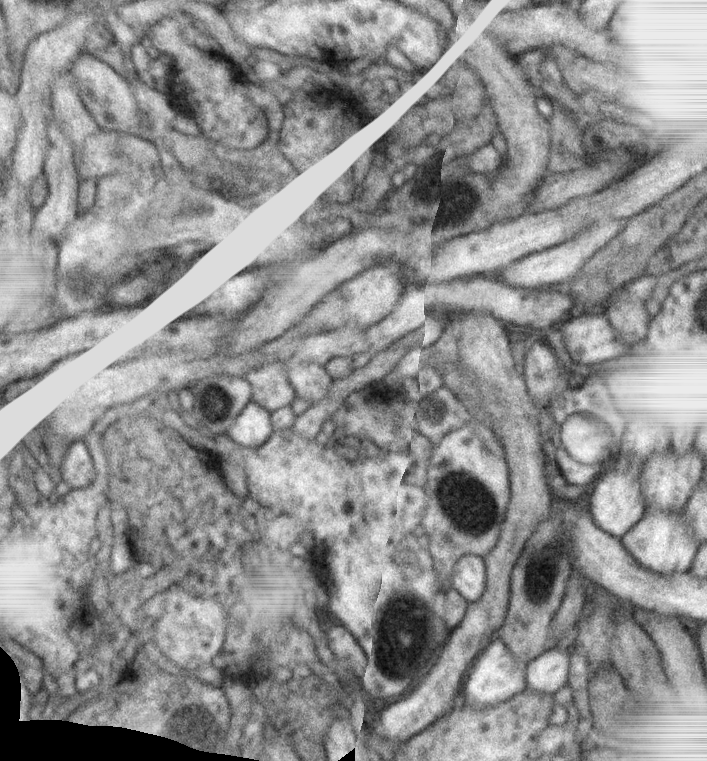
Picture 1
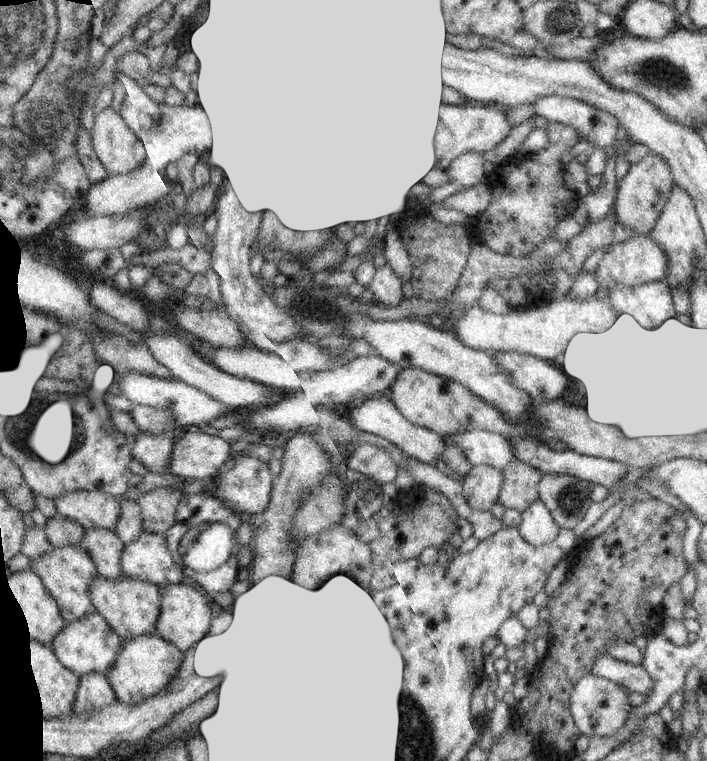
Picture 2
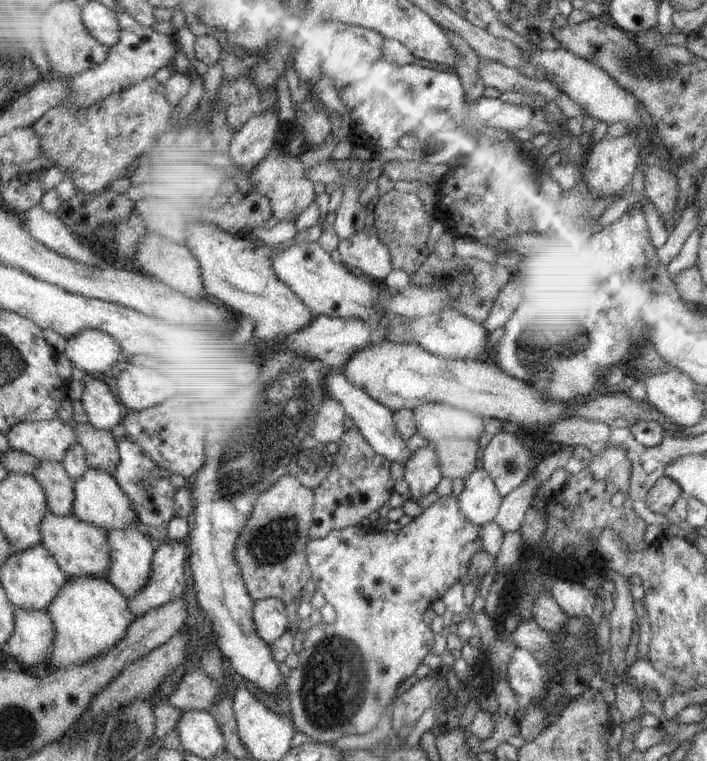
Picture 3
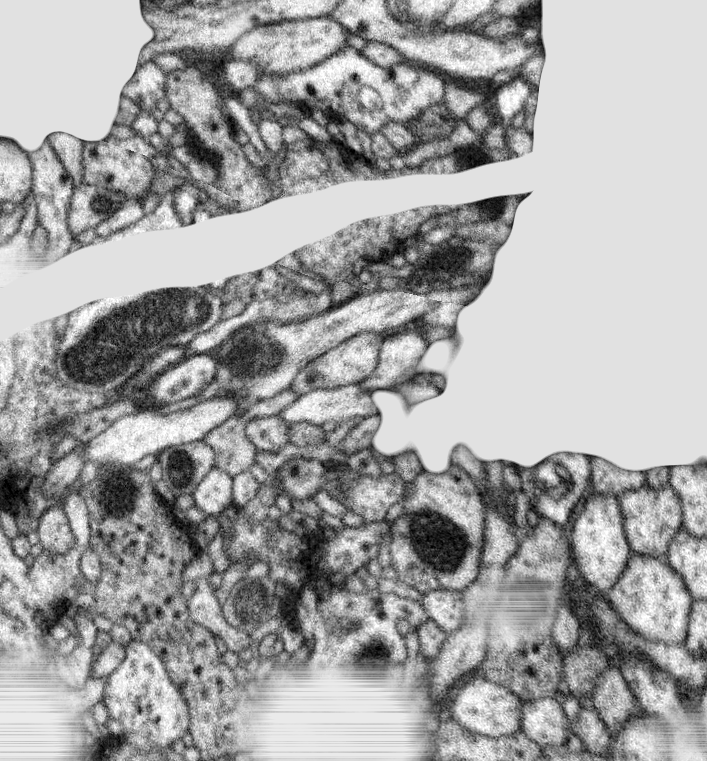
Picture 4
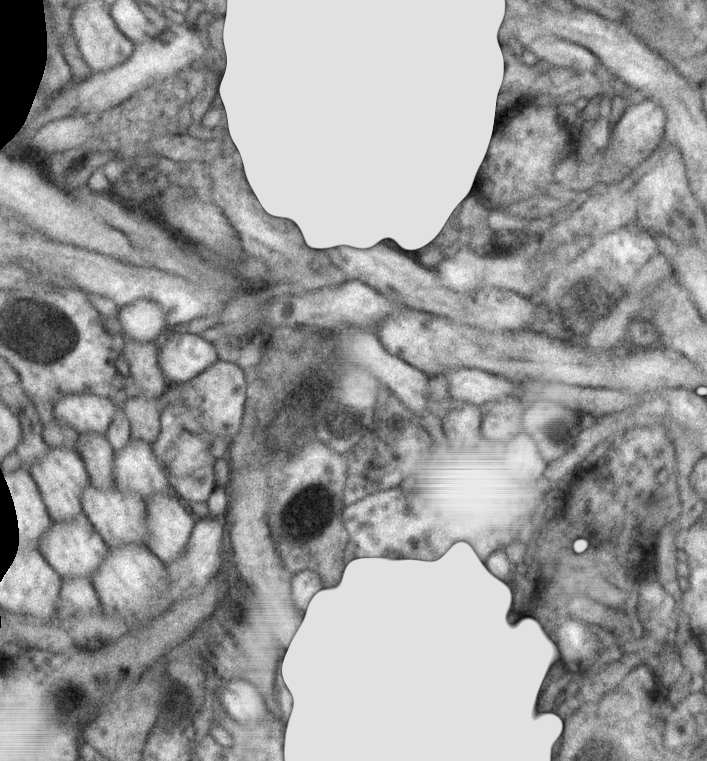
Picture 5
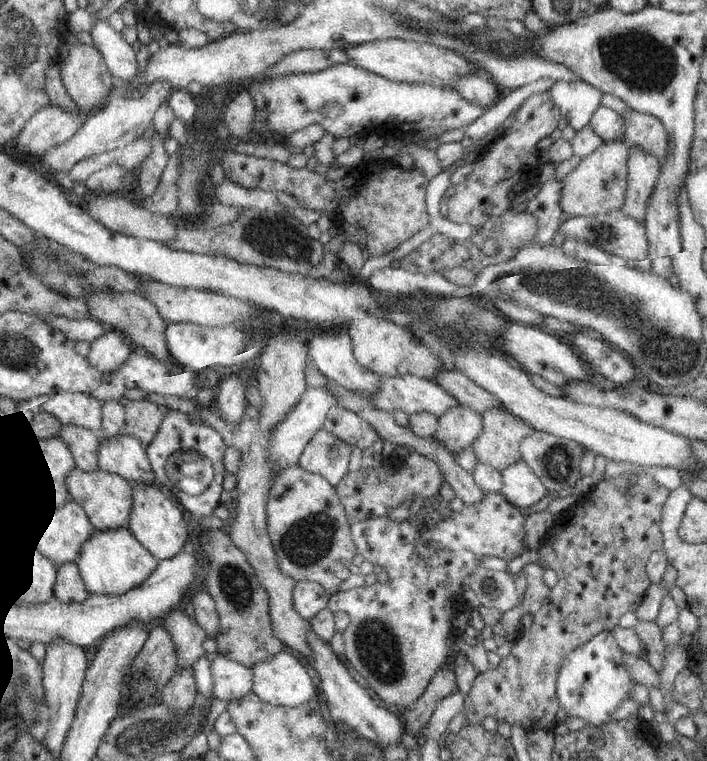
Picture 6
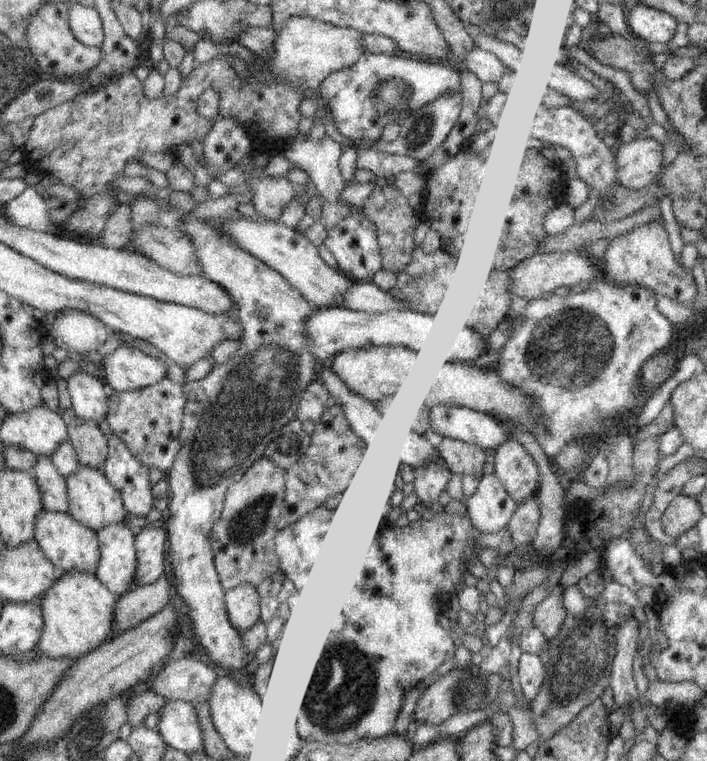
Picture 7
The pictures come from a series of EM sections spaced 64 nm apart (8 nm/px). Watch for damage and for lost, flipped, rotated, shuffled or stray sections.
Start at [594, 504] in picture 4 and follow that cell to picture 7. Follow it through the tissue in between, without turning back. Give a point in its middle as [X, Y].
[118, 565]

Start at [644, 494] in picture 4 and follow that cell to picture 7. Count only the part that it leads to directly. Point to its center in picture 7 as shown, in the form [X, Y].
[74, 547]

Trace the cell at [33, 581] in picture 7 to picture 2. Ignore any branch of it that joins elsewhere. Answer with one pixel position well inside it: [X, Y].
[89, 646]

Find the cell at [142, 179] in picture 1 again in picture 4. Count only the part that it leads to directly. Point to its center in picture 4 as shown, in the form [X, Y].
[129, 212]

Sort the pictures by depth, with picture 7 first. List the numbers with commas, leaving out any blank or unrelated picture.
7, 3, 5, 2, 1, 6, 4

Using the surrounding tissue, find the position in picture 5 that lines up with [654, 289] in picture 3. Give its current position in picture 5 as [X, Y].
[694, 234]

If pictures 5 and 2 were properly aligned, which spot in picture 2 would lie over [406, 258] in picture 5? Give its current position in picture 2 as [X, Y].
[416, 323]

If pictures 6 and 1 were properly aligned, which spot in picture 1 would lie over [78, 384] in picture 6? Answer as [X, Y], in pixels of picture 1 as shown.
[661, 345]

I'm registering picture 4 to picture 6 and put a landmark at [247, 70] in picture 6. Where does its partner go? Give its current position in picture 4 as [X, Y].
[442, 66]

